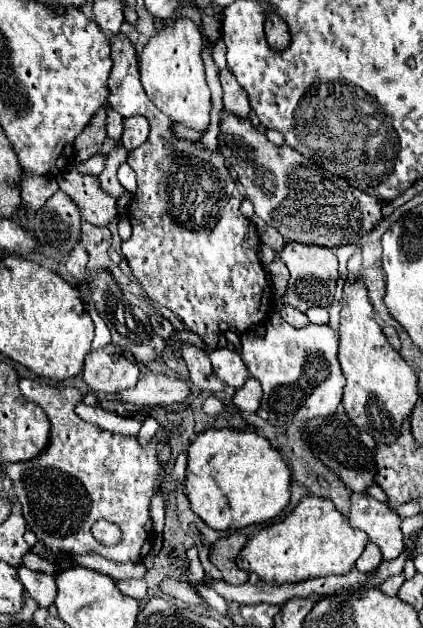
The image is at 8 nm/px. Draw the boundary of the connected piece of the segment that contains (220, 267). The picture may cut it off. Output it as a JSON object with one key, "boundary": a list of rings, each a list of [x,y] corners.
{"boundary":[[[112,39],[112,61],[114,67],[108,79],[110,107],[122,117],[144,115],[150,121],[148,141],[128,155],[128,165],[136,171],[138,177],[138,189],[128,209],[132,237],[122,243],[122,255],[126,257],[138,283],[144,287],[148,299],[168,307],[176,317],[180,317],[186,329],[196,333],[202,339],[204,349],[210,353],[218,345],[220,323],[234,325],[238,333],[246,333],[268,319],[272,309],[272,289],[254,251],[254,247],[260,243],[260,235],[252,221],[240,213],[240,203],[244,197],[228,173],[224,157],[198,149],[192,141],[172,137],[172,123],[164,113],[160,113],[160,109],[156,109],[156,105],[152,105],[144,93],[134,45],[128,39]]]}

